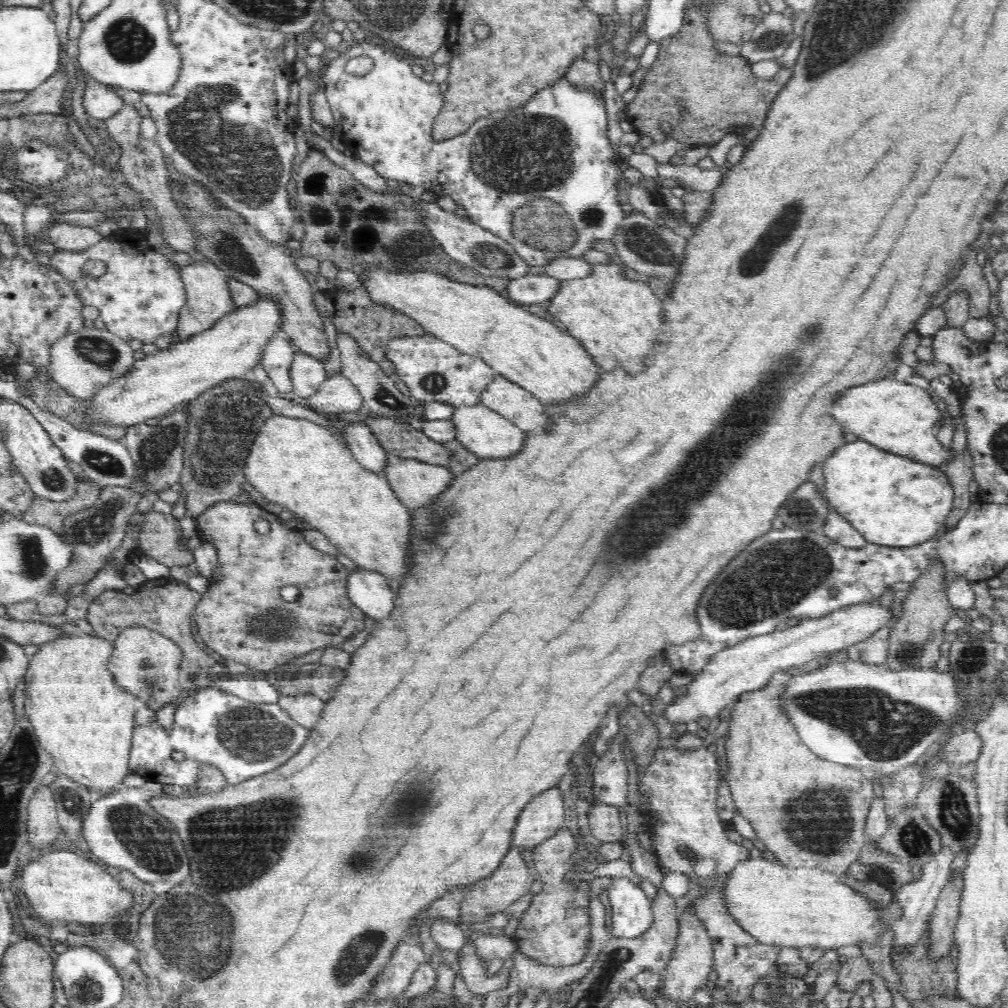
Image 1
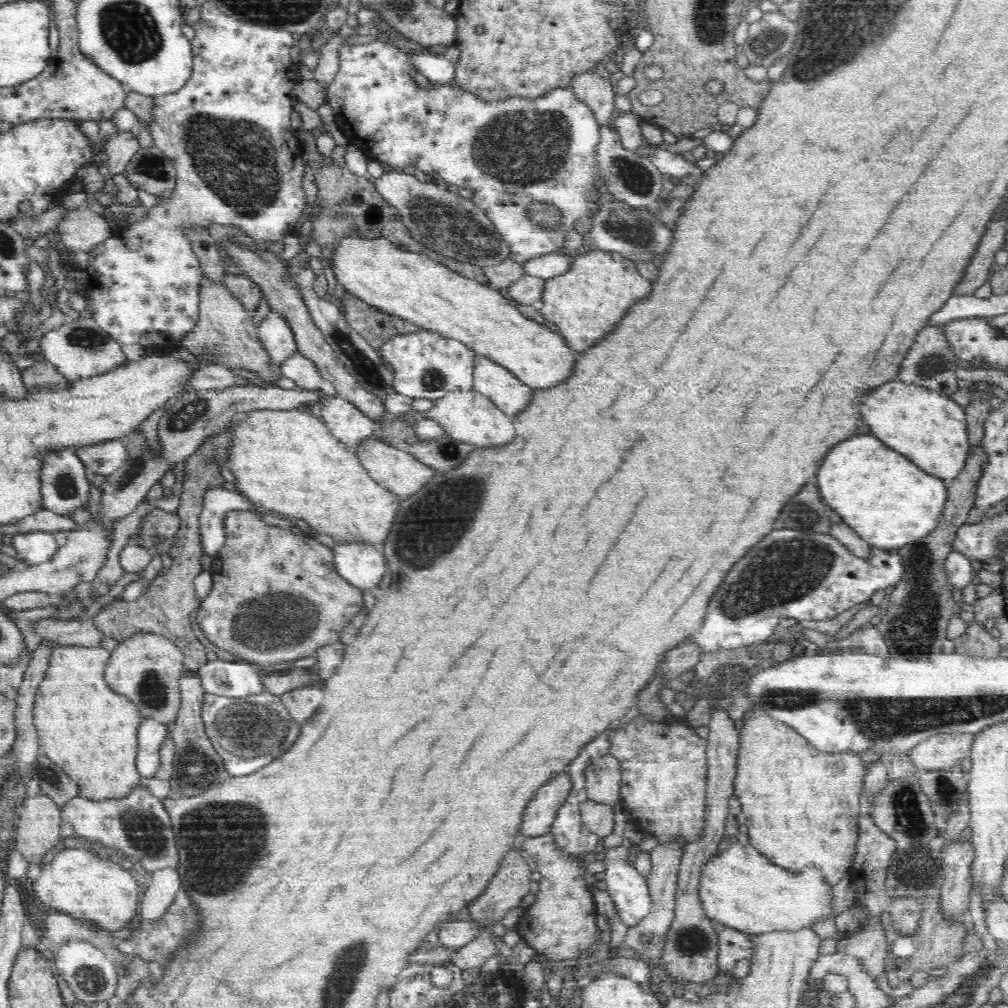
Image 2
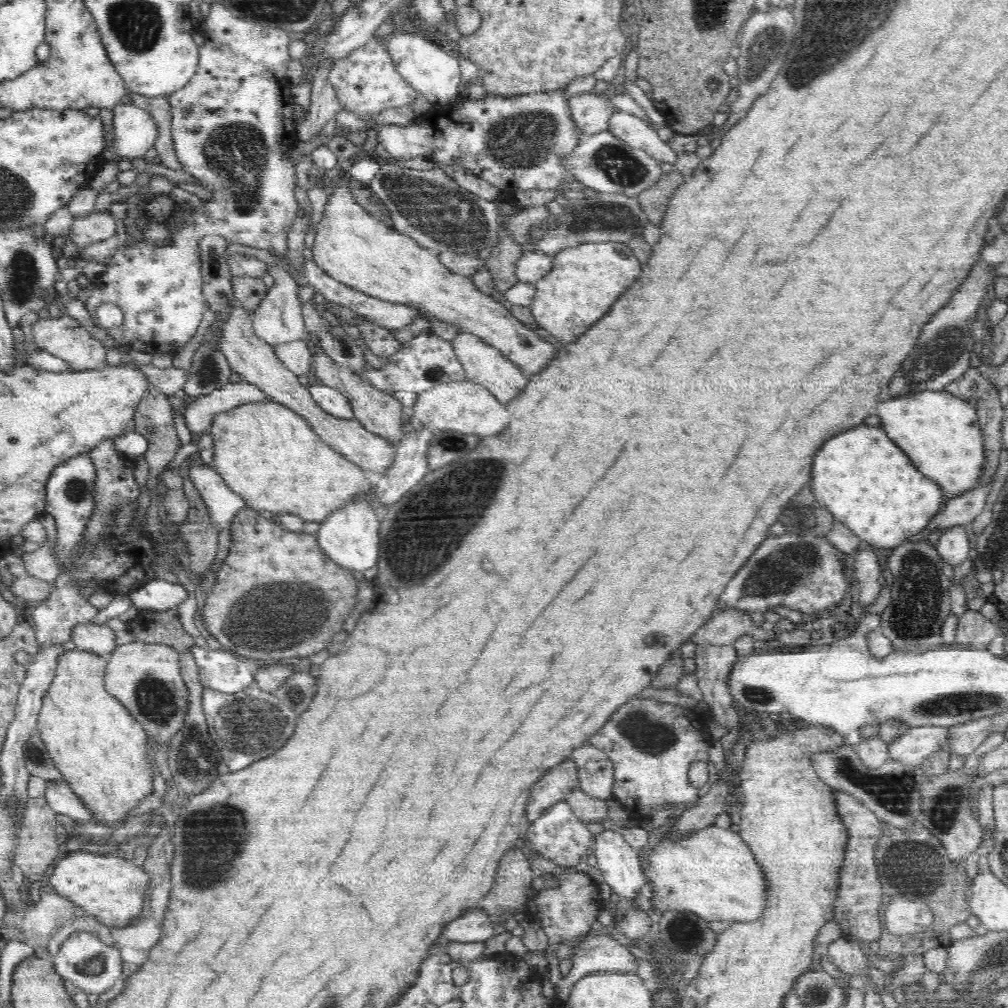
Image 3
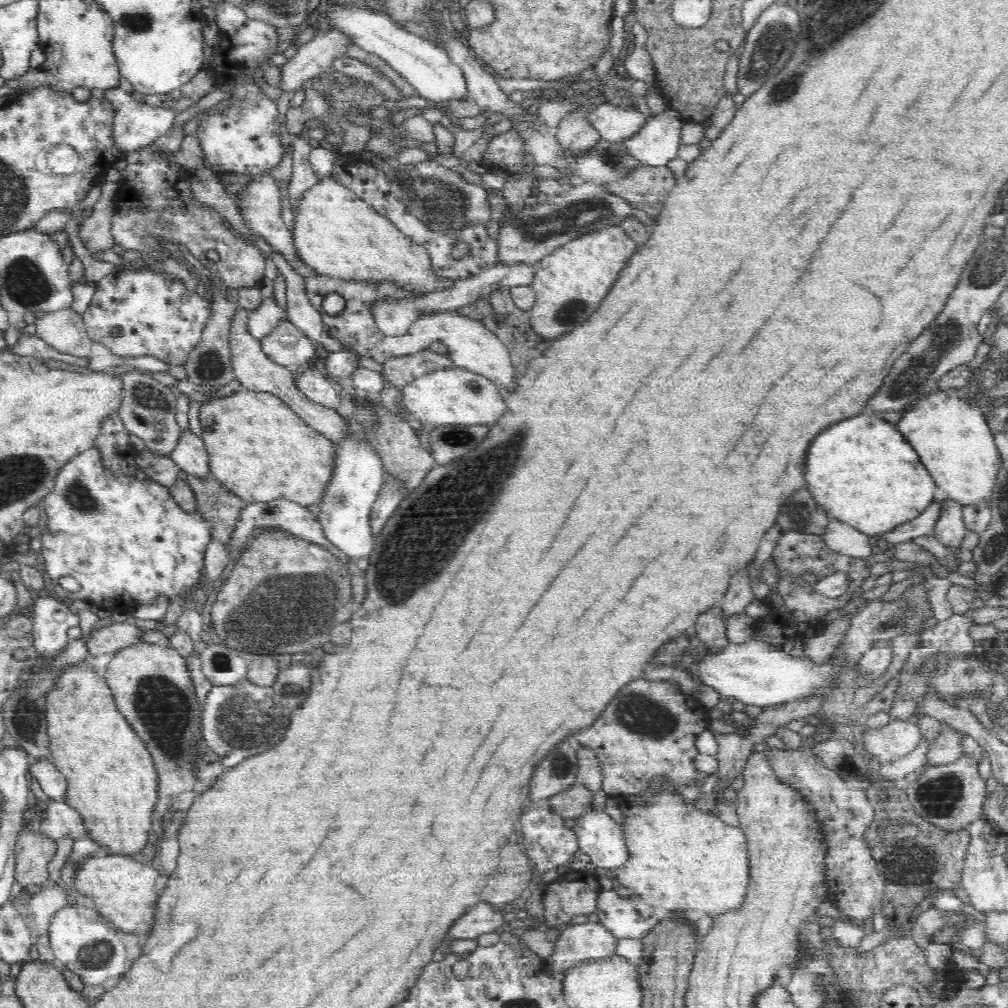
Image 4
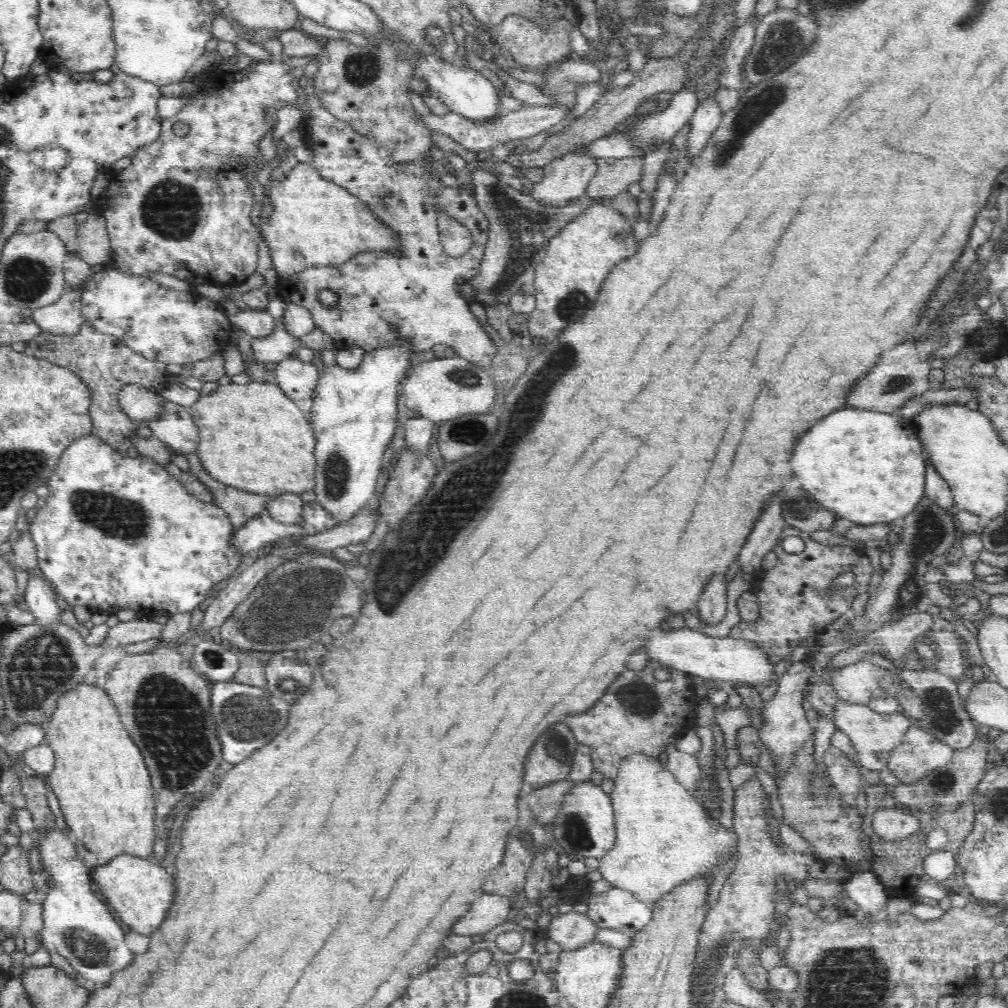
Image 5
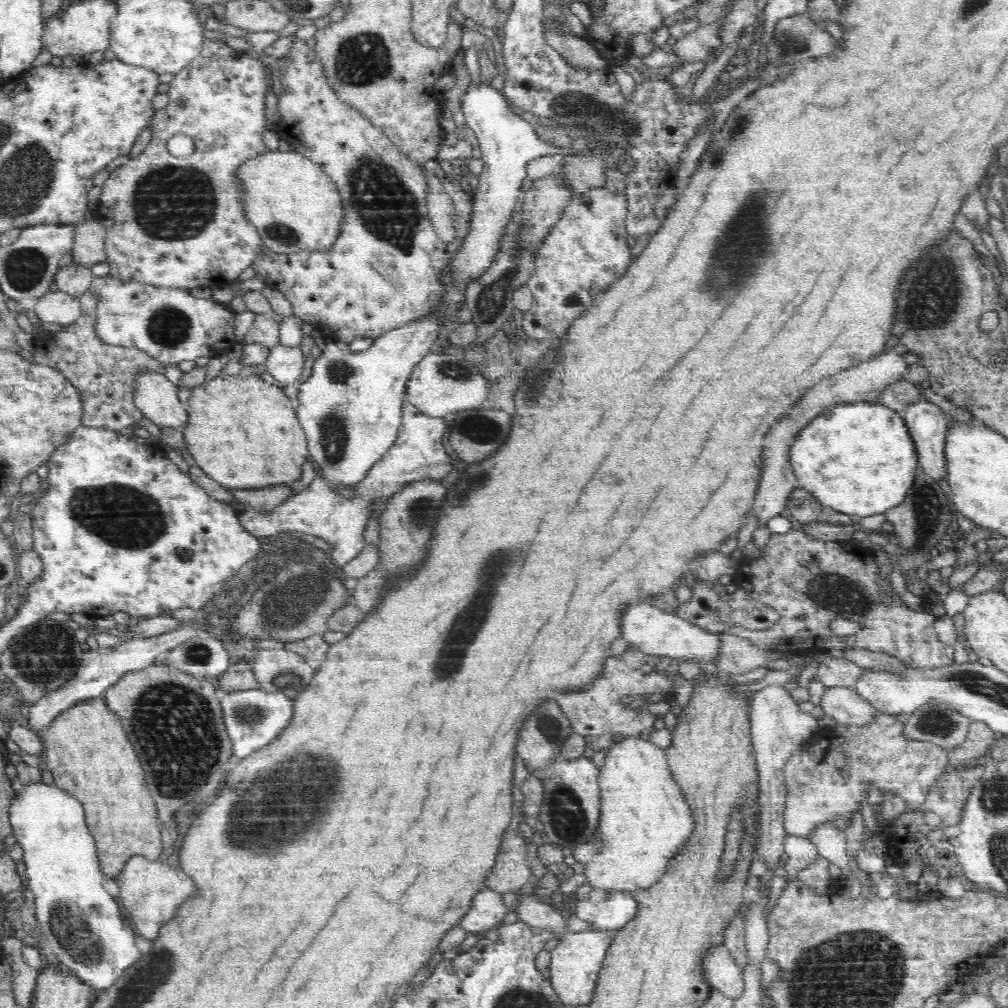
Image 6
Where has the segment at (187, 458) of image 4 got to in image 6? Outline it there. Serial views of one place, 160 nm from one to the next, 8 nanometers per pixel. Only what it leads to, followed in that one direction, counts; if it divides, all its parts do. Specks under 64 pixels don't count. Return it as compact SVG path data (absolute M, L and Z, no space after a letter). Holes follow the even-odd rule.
M146 368L136 374L132 396L136 409L157 427L183 432L188 415L186 404L178 398L179 390L164 374Z

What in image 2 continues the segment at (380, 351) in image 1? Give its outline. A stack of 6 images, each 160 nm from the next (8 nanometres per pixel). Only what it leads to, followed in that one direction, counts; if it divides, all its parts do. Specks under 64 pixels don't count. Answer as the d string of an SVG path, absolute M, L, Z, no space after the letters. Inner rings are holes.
M340 294L342 312L348 325L377 351L393 336L415 333L422 328L399 316L378 310L353 294Z

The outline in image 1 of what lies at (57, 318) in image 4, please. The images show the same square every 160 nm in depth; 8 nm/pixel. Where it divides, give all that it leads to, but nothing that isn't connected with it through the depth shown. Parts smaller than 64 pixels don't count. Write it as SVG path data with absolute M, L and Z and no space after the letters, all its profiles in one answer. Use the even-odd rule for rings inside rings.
M84 327L76 333L59 337L50 346L51 367L50 374L68 395L88 402L96 389L108 384L126 374L135 364L140 354L137 354L128 341L118 338L108 329Z

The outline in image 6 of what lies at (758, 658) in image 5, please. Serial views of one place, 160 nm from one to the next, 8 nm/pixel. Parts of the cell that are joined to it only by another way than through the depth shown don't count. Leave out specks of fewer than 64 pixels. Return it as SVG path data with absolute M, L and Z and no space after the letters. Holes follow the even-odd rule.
M634 604L626 610L622 618L622 636L636 646L638 650L652 656L667 656L680 662L699 663L701 666L713 666L722 642L717 634L694 626L676 613L662 612L650 604Z

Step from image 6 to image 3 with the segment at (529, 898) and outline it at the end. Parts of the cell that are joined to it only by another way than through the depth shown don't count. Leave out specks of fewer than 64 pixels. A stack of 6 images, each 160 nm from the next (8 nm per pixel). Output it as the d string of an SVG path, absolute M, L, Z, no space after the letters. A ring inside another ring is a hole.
M595 933L588 934L579 941L572 958L572 970L556 984L557 995L567 1000L567 994L572 990L576 981L594 972L624 972L637 975L639 967L636 957L618 943L611 935Z

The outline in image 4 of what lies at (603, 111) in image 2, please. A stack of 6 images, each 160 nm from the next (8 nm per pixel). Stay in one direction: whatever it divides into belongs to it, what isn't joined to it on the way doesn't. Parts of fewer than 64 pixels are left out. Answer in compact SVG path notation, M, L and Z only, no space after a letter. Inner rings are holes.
M584 105L562 117L557 127L556 142L564 159L580 159L590 155L601 140L601 134L588 119L590 110Z

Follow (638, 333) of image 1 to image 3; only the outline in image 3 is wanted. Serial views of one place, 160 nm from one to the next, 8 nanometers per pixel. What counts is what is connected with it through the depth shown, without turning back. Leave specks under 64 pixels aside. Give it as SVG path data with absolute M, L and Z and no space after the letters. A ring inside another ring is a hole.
M587 241L562 249L553 255L551 270L535 282L536 296L531 304L535 324L562 342L582 336L582 332L586 332L590 324L596 324L602 312L618 300L618 292L638 276L640 264L628 244L621 241Z

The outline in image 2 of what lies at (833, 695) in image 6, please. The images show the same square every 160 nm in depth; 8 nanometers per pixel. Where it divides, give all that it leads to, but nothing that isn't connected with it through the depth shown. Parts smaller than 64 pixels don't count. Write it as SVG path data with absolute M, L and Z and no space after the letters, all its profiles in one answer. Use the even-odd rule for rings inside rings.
M939 733L916 744L908 754L918 771L950 769L970 757L975 735Z

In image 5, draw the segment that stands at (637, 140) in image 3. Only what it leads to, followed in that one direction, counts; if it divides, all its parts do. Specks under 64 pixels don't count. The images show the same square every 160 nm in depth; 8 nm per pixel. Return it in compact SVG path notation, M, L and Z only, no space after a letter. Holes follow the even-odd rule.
M526 104L520 110L512 110L512 112L500 114L490 120L472 121L461 114L450 111L442 116L434 114L423 116L423 121L430 129L434 129L434 132L446 134L452 140L462 144L466 150L478 152L496 148L500 144L510 142L510 140L526 140L528 137L542 132L542 130L546 131L552 128L554 124L560 124L568 114L570 114L570 111L562 111L559 108L546 108L539 105Z

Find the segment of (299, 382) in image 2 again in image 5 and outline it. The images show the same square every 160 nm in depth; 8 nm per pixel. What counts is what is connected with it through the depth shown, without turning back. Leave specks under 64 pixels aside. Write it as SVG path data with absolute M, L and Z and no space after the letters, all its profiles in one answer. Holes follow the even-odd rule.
M282 318L277 319L275 329L272 334L265 337L253 338L251 348L256 361L262 363L278 363L287 357L297 355L302 348L300 339L284 329Z

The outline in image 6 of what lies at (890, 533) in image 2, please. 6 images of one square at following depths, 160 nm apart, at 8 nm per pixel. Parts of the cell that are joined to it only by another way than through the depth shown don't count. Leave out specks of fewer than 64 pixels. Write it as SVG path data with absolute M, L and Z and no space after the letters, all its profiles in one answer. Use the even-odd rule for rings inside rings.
M865 401L841 403L816 416L790 446L790 464L800 489L806 489L822 506L858 518L898 507L915 487L919 466L902 413Z

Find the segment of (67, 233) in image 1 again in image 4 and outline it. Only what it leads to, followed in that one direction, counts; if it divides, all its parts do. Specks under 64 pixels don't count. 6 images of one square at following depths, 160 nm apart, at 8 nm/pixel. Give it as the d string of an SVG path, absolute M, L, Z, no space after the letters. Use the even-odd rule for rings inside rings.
M105 181L101 195L93 206L92 215L82 219L78 236L89 252L111 249L114 237L110 234L114 196L120 193L120 182Z

